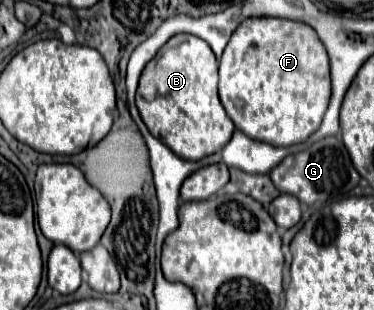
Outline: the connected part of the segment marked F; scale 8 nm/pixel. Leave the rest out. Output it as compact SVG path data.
M251 17L233 31L219 61L219 97L235 127L247 137L279 147L303 143L321 125L329 95L329 59L313 27L279 17Z

